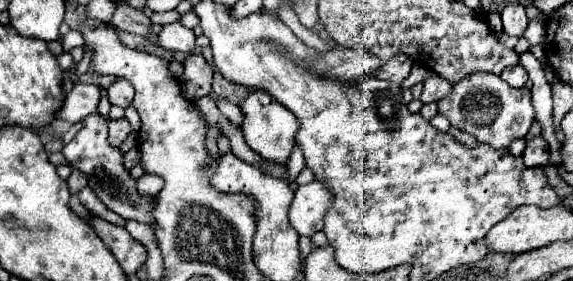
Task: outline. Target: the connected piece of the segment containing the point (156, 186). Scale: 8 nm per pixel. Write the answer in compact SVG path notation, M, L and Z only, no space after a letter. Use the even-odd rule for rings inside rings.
M142 176L136 180L136 190L140 196L154 196L154 192L160 192L162 186L164 182L158 176Z

